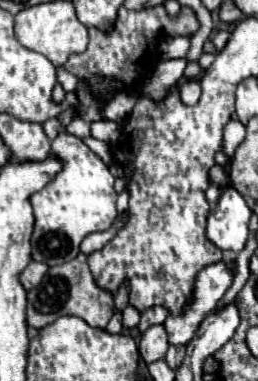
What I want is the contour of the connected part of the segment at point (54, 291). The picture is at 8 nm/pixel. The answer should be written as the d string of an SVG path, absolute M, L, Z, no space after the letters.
M80 253L76 259L72 259L64 265L50 267L48 273L44 275L42 283L28 291L26 319L28 319L28 325L36 327L36 329L50 325L52 321L56 321L58 317L64 317L64 315L80 317L88 325L104 329L106 323L110 321L112 313L114 313L114 295L106 289L100 289L94 283L94 277L88 269L88 261L86 261L84 253Z

